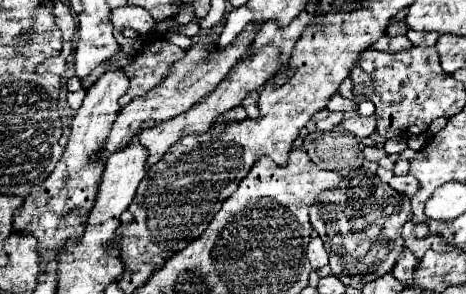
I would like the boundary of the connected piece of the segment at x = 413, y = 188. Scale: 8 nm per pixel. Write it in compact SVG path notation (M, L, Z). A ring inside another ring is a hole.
M406 174L406 176L392 176L388 184L390 184L394 190L406 194L408 198L416 196L416 192L418 192L418 180L416 180L414 176L410 176L410 174Z

